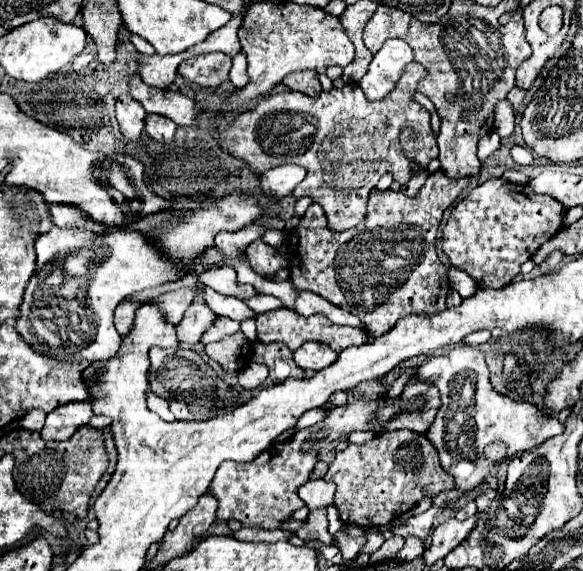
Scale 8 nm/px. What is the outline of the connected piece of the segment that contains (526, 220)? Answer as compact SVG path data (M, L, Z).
M489 179L465 195L451 211L443 229L443 251L453 267L469 273L479 287L507 285L519 267L563 227L567 207L557 199L537 195L529 185Z

